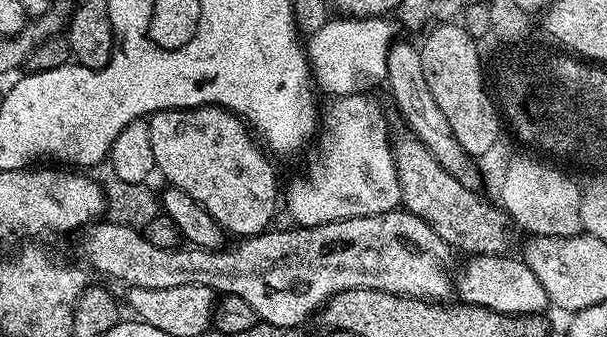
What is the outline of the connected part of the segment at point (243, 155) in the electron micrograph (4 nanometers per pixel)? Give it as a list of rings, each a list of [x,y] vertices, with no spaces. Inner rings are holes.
[[[218,104],[158,110],[149,115],[148,121],[157,173],[162,173],[169,185],[180,188],[192,196],[192,200],[199,202],[221,224],[227,235],[238,234],[239,239],[252,238],[255,234],[263,233],[273,223],[270,221],[274,218],[274,209],[280,206],[280,190],[278,194],[278,178],[274,175],[274,166],[266,159],[267,151],[256,141],[251,127],[233,110]]]

